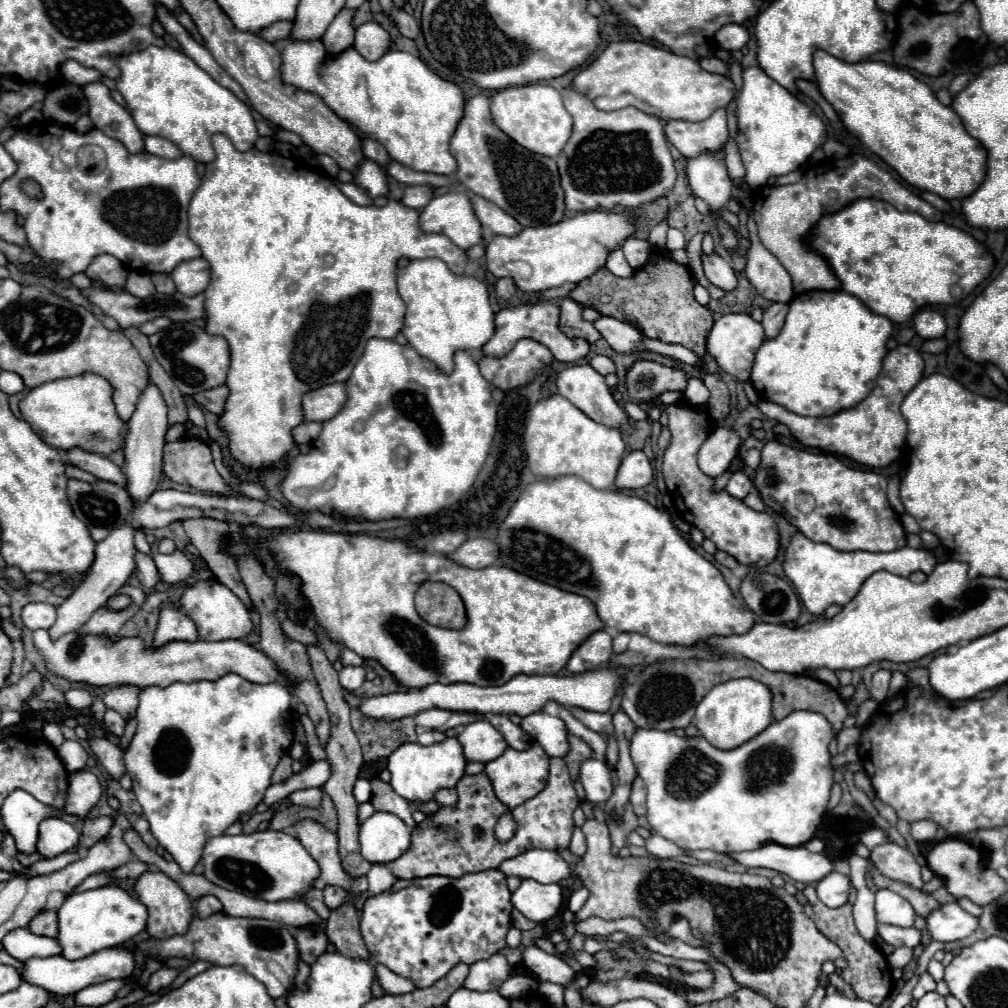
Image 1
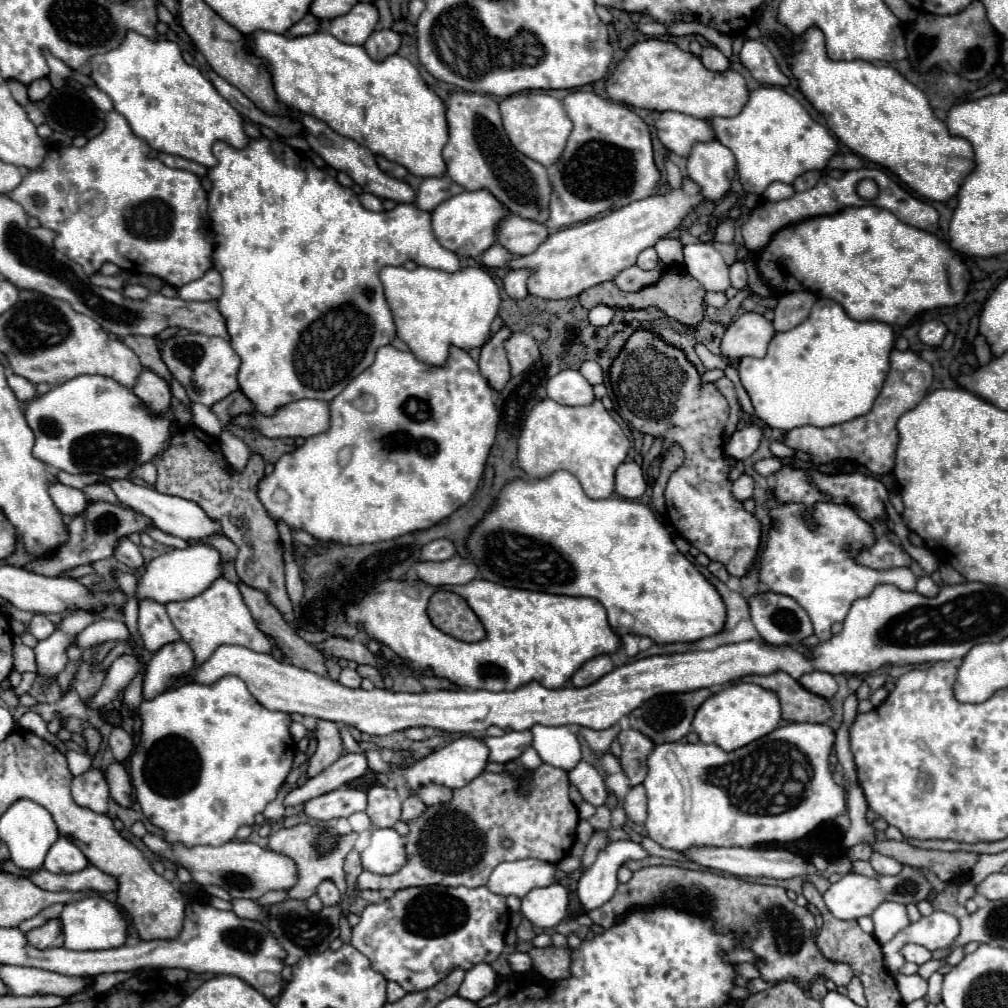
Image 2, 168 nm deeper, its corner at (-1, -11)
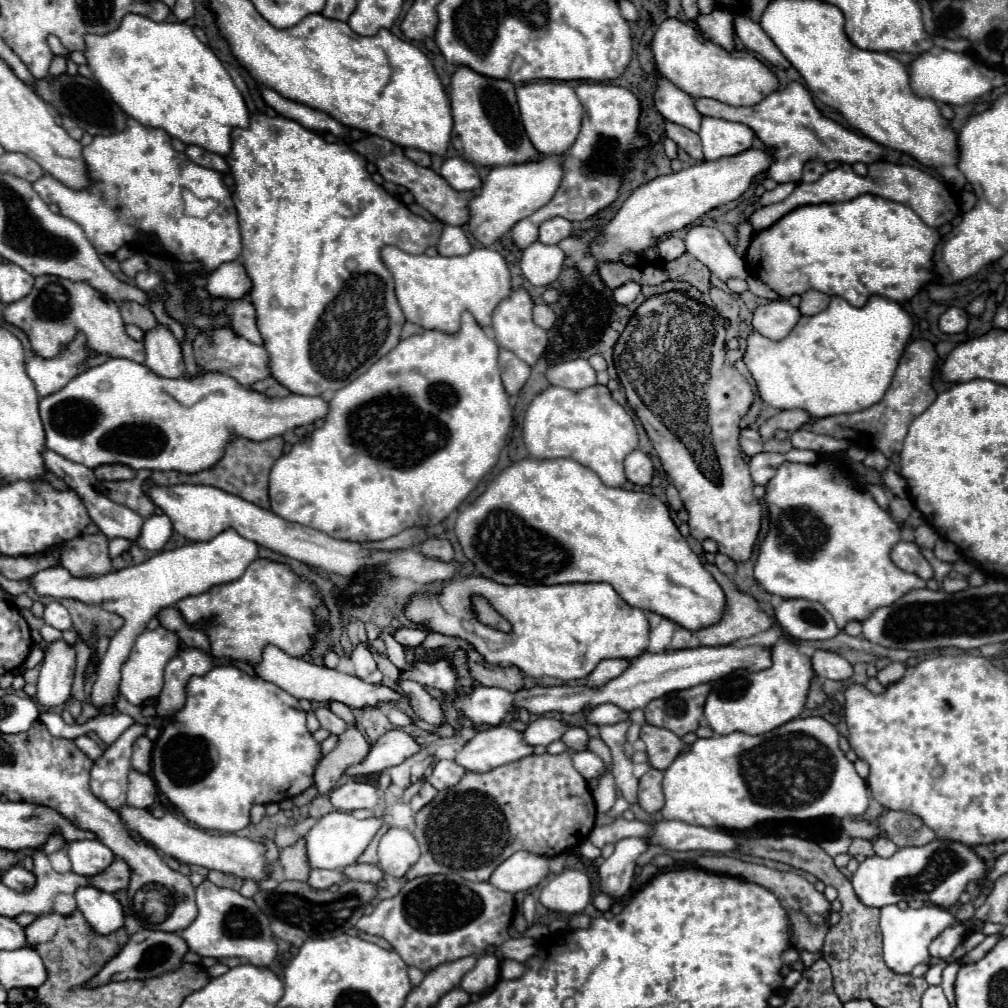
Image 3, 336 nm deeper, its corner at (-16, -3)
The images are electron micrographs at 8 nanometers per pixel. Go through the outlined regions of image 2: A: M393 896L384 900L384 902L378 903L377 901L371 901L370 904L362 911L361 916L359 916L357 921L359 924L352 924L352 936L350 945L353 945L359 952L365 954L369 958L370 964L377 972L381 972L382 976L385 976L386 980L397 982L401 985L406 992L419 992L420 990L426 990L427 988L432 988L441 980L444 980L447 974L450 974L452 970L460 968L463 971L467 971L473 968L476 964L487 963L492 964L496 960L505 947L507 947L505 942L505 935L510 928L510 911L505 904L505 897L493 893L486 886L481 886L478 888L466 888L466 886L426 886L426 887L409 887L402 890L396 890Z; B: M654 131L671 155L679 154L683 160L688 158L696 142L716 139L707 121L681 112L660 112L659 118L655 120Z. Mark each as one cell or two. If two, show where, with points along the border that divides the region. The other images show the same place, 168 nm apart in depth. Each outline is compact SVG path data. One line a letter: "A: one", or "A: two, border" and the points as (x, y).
A: one
B: one

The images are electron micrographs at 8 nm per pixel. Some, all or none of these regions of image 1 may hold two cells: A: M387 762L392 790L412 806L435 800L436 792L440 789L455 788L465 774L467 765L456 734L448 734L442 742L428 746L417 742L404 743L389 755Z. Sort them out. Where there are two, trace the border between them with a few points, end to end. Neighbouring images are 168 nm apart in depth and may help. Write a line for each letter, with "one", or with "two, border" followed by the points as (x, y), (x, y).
A: one

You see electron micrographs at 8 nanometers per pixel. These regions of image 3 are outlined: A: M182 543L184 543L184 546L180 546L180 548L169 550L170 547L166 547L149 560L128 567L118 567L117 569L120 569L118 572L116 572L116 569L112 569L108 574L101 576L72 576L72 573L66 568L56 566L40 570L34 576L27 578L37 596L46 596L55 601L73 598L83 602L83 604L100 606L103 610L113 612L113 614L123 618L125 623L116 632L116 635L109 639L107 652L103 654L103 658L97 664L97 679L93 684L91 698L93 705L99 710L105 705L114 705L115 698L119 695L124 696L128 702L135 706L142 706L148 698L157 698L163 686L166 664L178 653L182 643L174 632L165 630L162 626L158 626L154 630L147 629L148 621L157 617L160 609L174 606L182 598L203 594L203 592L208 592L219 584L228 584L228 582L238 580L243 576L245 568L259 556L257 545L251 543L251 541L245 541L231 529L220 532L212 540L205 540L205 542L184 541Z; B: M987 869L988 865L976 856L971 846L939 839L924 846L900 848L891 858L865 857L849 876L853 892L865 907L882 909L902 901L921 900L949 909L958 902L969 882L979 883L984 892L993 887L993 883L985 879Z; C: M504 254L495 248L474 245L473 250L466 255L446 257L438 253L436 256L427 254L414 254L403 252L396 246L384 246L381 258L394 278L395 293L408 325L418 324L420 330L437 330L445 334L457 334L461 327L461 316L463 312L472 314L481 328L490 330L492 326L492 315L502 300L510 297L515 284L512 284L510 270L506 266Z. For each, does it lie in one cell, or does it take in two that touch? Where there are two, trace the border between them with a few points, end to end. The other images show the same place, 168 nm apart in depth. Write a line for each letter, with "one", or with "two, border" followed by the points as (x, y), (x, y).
A: two, border (146, 629), (135, 638), (128, 657), (120, 666), (119, 694)
B: one
C: one

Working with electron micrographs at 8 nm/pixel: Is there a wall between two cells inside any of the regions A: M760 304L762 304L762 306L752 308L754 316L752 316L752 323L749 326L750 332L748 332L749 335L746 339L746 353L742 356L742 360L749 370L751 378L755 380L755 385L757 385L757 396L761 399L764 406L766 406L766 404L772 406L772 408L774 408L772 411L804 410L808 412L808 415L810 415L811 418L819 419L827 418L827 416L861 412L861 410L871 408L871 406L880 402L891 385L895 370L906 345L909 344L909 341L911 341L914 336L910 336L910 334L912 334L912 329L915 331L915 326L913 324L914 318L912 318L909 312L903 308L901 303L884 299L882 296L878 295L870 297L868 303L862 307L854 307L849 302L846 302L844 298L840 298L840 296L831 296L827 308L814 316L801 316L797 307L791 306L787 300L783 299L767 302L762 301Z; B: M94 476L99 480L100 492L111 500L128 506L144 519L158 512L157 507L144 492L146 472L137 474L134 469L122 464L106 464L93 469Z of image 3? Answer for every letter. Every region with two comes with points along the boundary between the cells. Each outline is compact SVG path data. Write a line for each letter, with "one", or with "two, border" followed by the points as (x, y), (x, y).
A: two, border (801, 316), (790, 331), (777, 341), (773, 341), (755, 330), (750, 330)
B: two, border (134, 478), (116, 480), (99, 481)

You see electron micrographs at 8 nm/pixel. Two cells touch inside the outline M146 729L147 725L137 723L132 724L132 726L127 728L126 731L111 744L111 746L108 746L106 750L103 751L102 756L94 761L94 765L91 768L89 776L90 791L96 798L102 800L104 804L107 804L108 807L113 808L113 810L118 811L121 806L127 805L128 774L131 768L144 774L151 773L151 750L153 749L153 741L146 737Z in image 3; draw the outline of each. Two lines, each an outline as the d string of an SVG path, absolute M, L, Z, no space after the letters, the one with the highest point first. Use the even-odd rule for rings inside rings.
M134 723L126 729L115 742L103 751L102 756L94 761L89 776L90 791L96 798L102 800L109 808L118 811L121 806L127 805L128 774L131 769L131 755L133 744L137 737L145 735L147 725Z
M146 735L137 737L133 744L131 755L131 768L138 770L144 774L151 773L151 750L153 749L153 741Z

